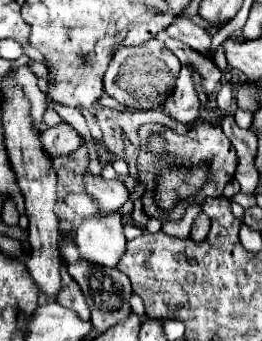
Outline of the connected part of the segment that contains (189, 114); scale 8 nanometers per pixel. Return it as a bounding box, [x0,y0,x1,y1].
[160,67,200,125]

